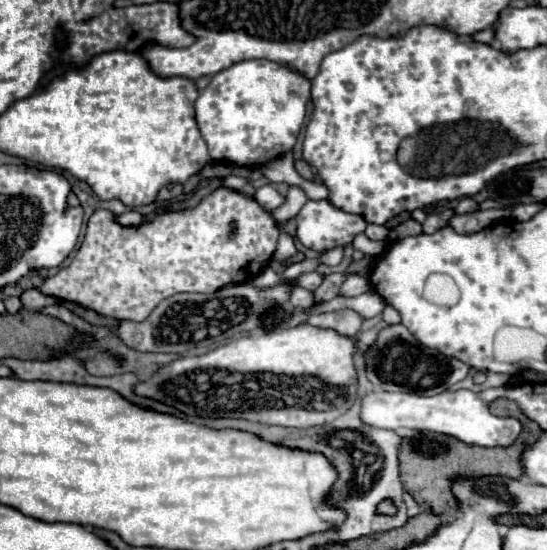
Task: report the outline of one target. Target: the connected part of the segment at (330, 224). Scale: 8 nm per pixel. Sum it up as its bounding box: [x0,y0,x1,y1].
[295,199,367,253]

